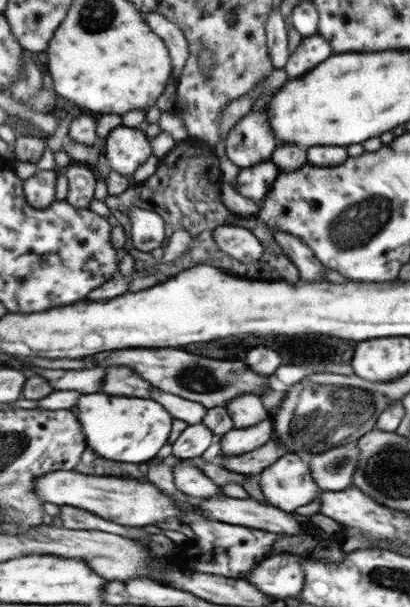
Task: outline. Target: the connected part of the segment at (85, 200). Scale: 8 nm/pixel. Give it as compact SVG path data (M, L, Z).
M71 164L67 171L71 190L67 200L78 208L90 208L96 199L96 187L100 176L90 167Z

